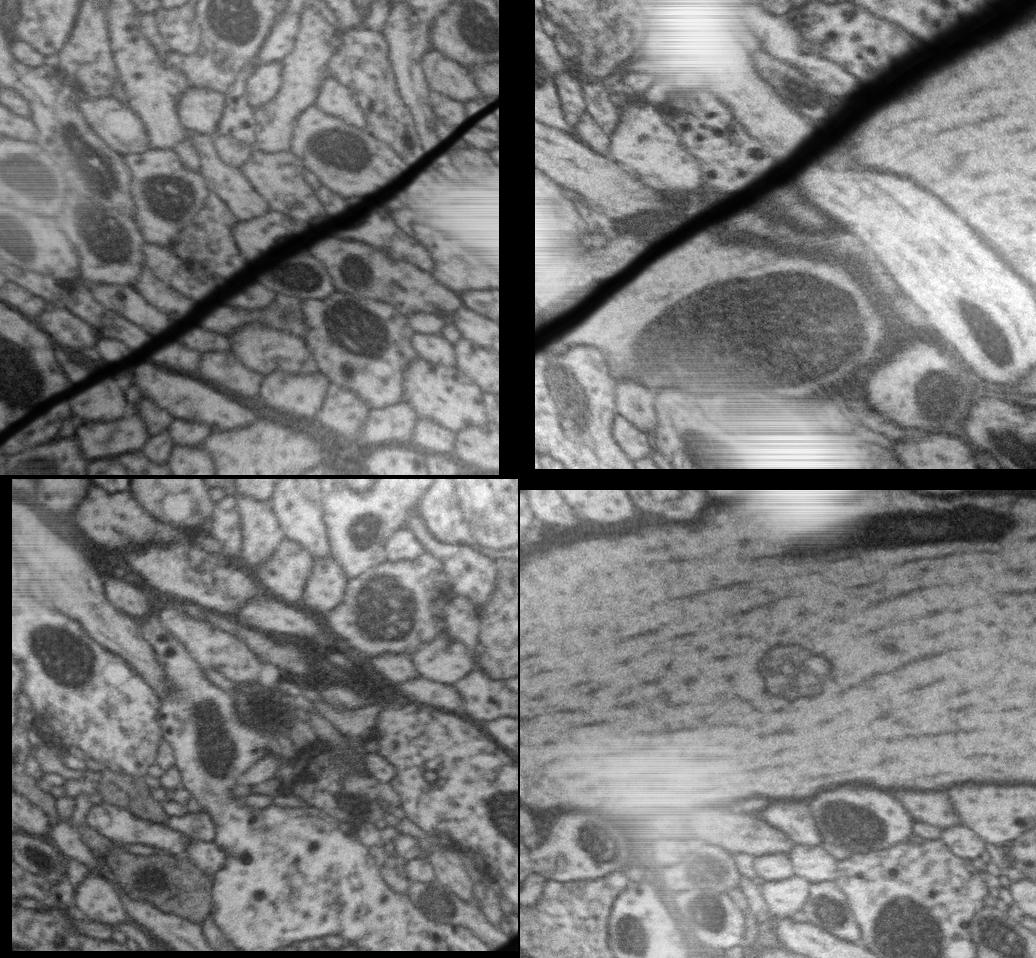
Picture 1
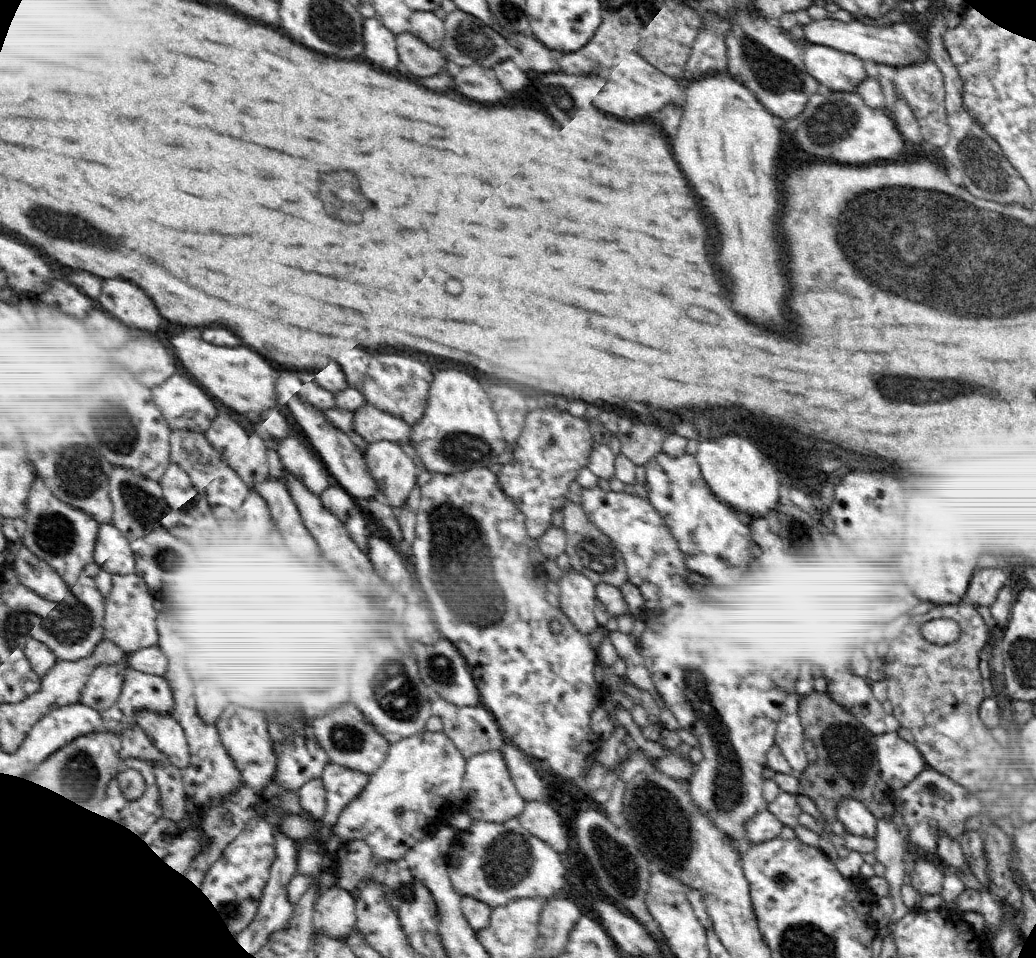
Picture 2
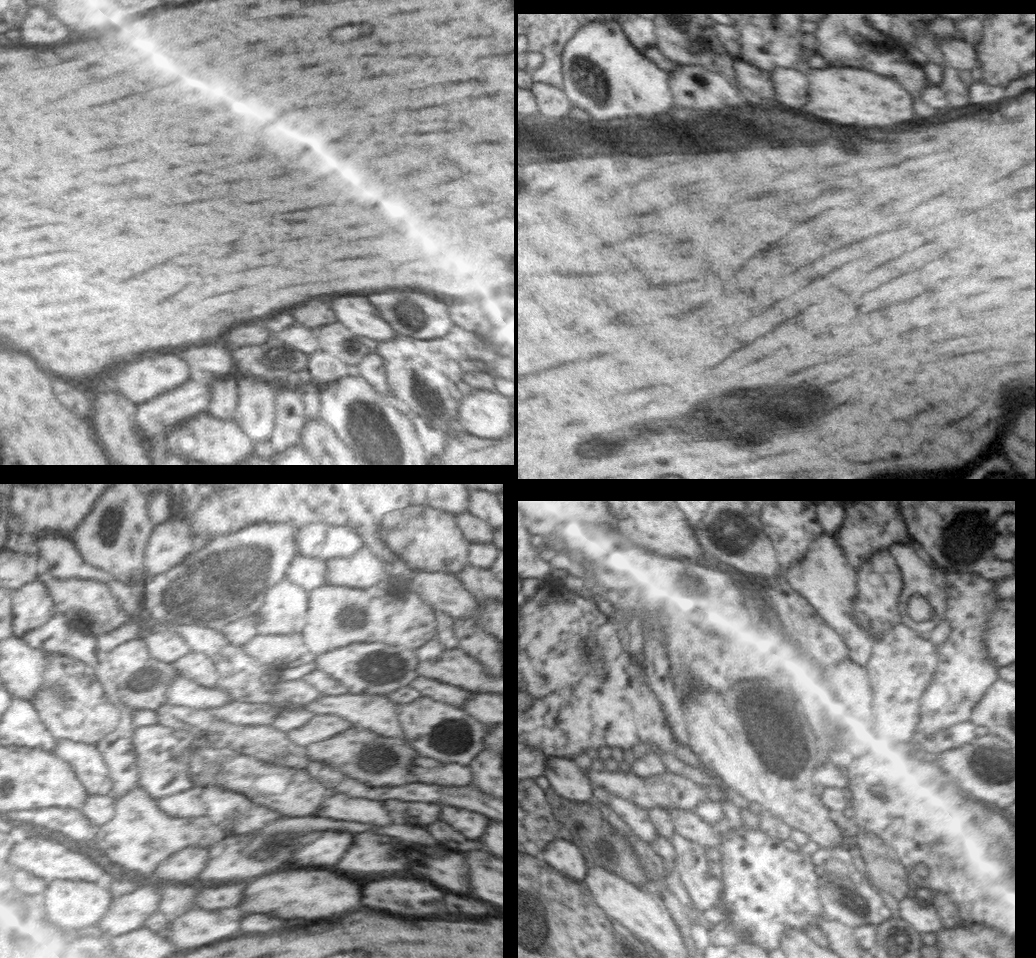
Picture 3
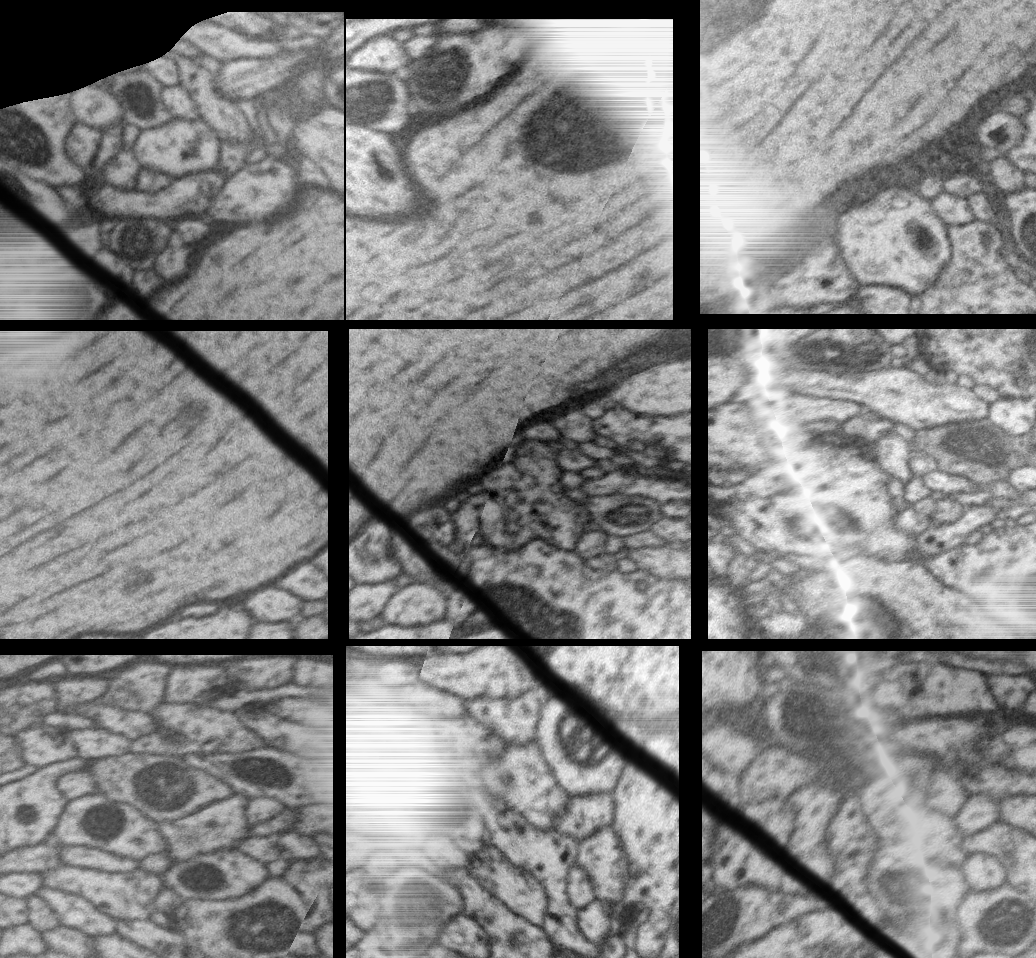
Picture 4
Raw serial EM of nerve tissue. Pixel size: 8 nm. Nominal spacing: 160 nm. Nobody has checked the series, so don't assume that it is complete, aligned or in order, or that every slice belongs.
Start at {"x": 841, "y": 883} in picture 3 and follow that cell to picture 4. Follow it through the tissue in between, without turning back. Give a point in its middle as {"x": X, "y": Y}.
{"x": 678, "y": 530}

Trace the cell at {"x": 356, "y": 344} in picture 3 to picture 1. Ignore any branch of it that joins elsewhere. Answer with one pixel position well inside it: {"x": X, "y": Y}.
{"x": 814, "y": 863}

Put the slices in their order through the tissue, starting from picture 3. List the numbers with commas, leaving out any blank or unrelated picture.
3, 4, 2, 1

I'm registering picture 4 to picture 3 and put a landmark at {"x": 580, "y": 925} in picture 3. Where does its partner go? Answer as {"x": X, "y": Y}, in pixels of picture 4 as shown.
{"x": 992, "y": 366}

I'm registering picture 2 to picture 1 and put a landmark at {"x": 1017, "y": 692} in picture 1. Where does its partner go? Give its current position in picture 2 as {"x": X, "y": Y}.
{"x": 149, "y": 84}

